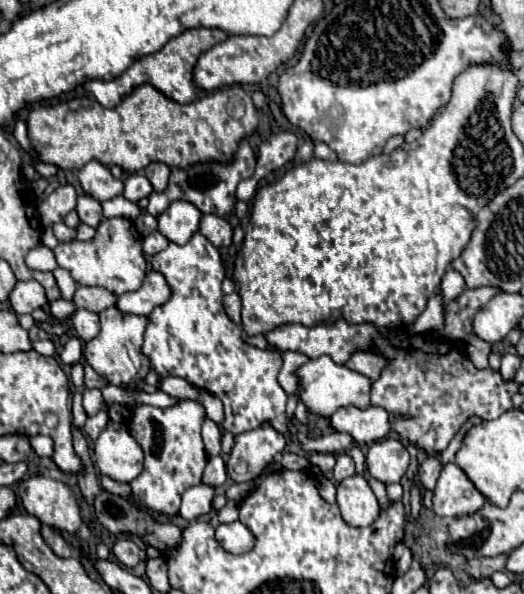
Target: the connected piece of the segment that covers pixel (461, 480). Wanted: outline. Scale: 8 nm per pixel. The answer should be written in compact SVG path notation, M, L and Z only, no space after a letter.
M450 462L442 468L432 496L432 510L438 516L464 516L482 508L484 502L486 498L456 464Z

